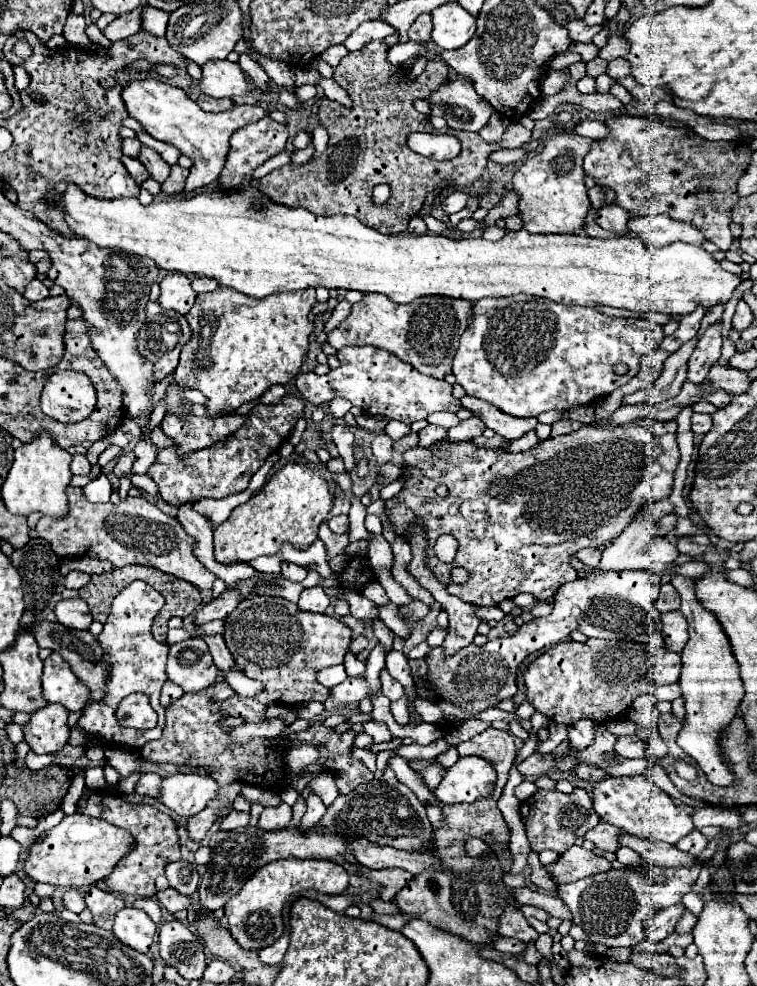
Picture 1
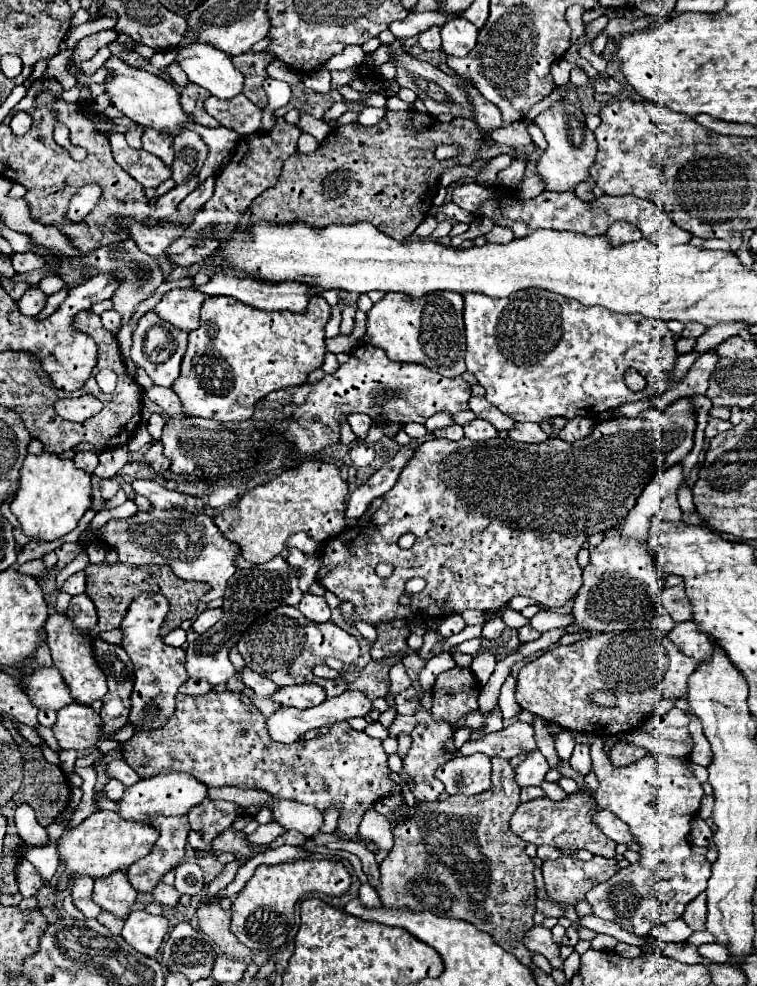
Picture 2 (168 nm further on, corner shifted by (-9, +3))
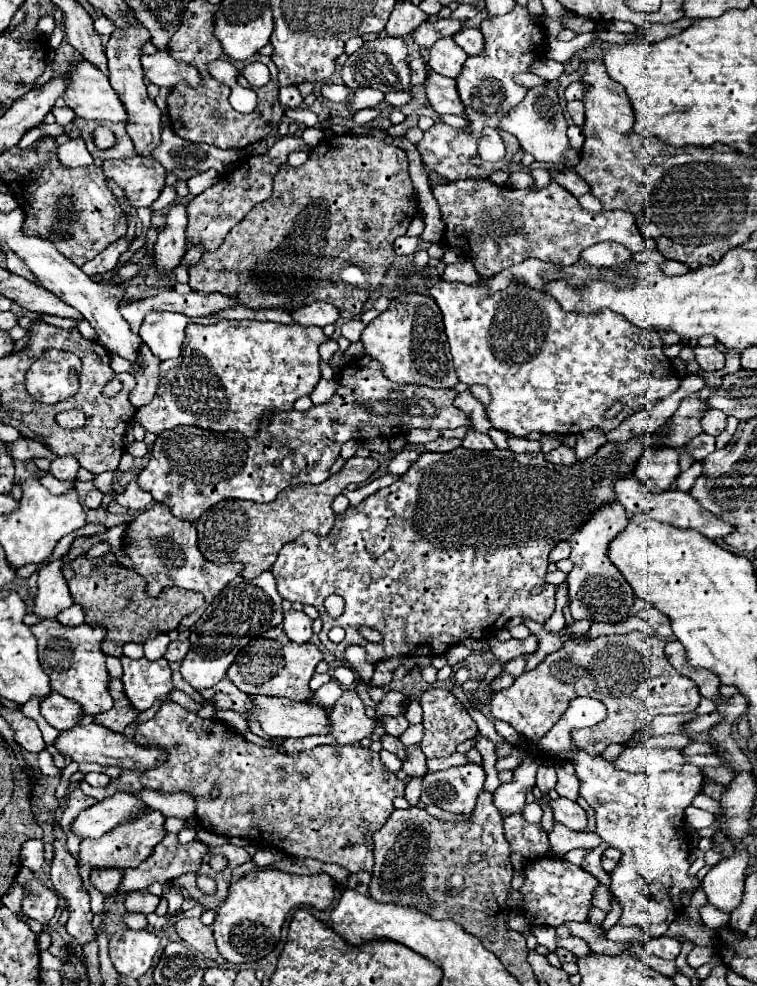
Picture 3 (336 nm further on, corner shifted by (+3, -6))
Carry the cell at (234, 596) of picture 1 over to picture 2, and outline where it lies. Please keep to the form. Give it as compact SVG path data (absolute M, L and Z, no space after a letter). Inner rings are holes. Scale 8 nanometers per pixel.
M216 608L216 610L204 610L204 612L194 620L192 630L194 630L196 634L204 634L204 632L206 632L210 626L214 626L220 618L222 618L222 610L220 610L220 608Z

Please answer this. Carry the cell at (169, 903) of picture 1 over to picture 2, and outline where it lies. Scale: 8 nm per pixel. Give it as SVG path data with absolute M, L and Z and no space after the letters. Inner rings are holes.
M158 882L158 886L152 890L152 898L154 902L164 904L164 906L176 906L180 894L176 892L174 886L166 886L164 882Z

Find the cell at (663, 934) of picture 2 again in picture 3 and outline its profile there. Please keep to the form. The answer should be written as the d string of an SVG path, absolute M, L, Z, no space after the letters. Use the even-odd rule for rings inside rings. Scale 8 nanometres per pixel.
M662 935L662 937L650 937L646 943L646 949L656 955L656 957L662 957L662 959L676 959L680 949L682 949L682 943L674 937L668 937L668 935Z

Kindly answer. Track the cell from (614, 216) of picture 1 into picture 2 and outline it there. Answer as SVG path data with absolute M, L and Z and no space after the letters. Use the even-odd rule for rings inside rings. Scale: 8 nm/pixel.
M616 222L616 224L612 224L612 226L608 228L606 236L608 236L610 246L622 246L622 244L636 242L636 240L642 238L642 234L636 232L634 226L628 224L628 222Z

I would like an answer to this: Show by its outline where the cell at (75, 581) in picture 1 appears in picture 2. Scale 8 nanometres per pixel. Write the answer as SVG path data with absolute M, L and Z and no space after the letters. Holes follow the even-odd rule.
M76 572L72 576L68 576L68 580L62 584L60 592L66 592L70 596L78 596L84 592L84 574L82 572Z

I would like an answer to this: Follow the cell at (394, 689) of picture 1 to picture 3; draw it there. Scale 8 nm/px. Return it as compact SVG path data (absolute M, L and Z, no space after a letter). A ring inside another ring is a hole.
M402 713L396 715L396 717L384 715L384 717L382 717L382 725L384 725L384 729L386 729L388 735L400 737L400 733L404 731L404 727L408 727L408 719L406 719Z

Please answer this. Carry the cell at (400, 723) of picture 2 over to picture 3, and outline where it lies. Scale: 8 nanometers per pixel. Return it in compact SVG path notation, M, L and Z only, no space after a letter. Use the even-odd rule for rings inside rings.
M408 725L404 735L400 735L400 741L402 741L404 747L408 747L408 745L414 745L414 743L420 743L422 735L424 735L424 727L422 725Z

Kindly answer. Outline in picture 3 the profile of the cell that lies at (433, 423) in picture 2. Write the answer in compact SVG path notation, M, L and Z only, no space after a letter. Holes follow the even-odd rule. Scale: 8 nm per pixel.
M410 429L406 433L406 439L412 445L424 445L424 443L428 443L428 441L432 441L436 437L440 437L440 433L434 431L434 429Z

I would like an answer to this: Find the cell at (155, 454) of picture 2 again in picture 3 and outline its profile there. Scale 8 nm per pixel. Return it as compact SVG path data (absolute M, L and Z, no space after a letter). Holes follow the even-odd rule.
M134 475L134 479L128 483L126 491L120 493L120 495L116 497L116 501L118 501L120 505L124 505L126 509L140 511L140 509L144 509L144 507L148 507L148 505L152 503L152 493L140 489L140 485L138 485L138 481L136 481L136 475Z

